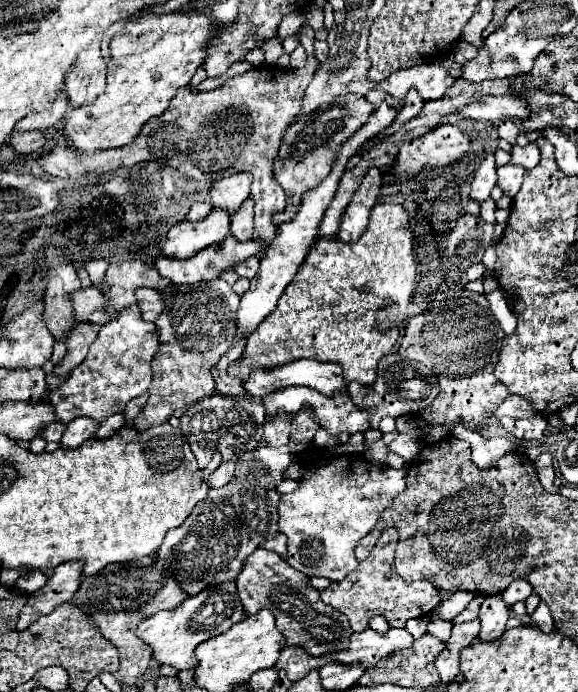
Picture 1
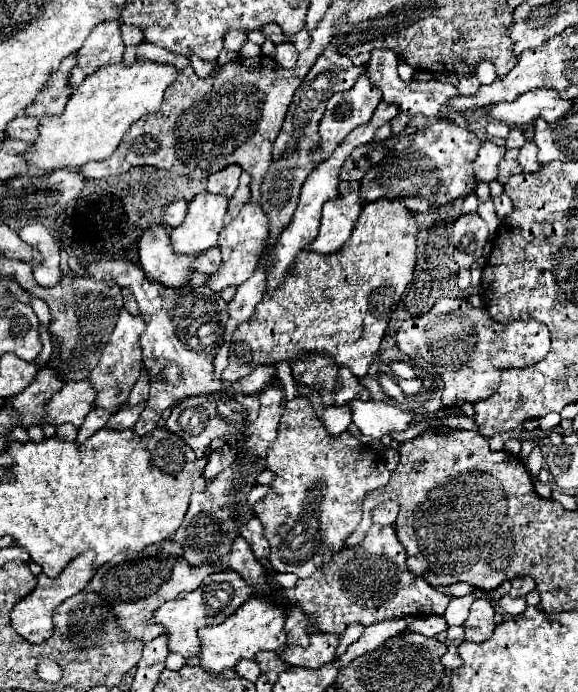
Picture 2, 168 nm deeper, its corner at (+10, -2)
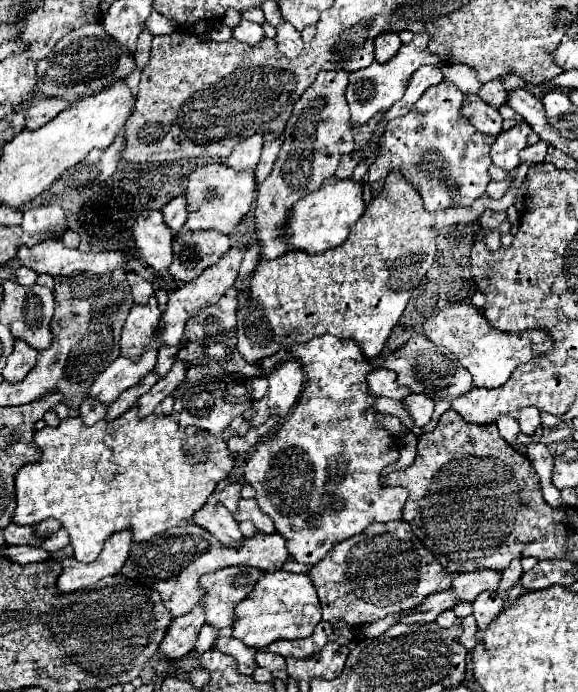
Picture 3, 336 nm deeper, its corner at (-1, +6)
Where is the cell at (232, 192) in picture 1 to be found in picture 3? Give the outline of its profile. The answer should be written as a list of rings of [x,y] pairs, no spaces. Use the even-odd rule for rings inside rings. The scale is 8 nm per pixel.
[[[255,134],[247,140],[241,140],[235,150],[231,152],[231,156],[225,160],[227,166],[235,168],[237,172],[239,170],[245,170],[245,168],[255,168],[257,162],[259,162],[259,156],[261,156],[261,148],[263,148],[263,136],[261,134]]]

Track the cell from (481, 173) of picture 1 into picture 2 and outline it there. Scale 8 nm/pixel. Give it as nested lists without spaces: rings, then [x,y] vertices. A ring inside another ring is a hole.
[[[492,142],[480,146],[478,156],[474,160],[474,178],[476,182],[492,182],[498,176],[498,162],[502,160],[506,148],[500,148]]]

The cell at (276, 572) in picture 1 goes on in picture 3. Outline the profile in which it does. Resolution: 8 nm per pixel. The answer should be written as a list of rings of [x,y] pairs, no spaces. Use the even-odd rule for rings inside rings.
[[[209,500],[201,510],[197,510],[191,522],[205,528],[207,532],[211,532],[217,540],[221,540],[227,546],[237,548],[243,540],[243,534],[239,532],[239,522],[233,518],[233,514],[225,506],[221,506],[215,500],[213,502]]]

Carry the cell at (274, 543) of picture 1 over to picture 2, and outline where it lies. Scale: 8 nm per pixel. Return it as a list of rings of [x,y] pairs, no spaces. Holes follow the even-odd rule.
[[[250,520],[246,526],[244,526],[244,532],[242,536],[248,540],[248,544],[252,546],[254,554],[258,560],[266,560],[268,554],[270,554],[270,544],[264,536],[264,528],[262,528],[262,522],[260,520]]]

